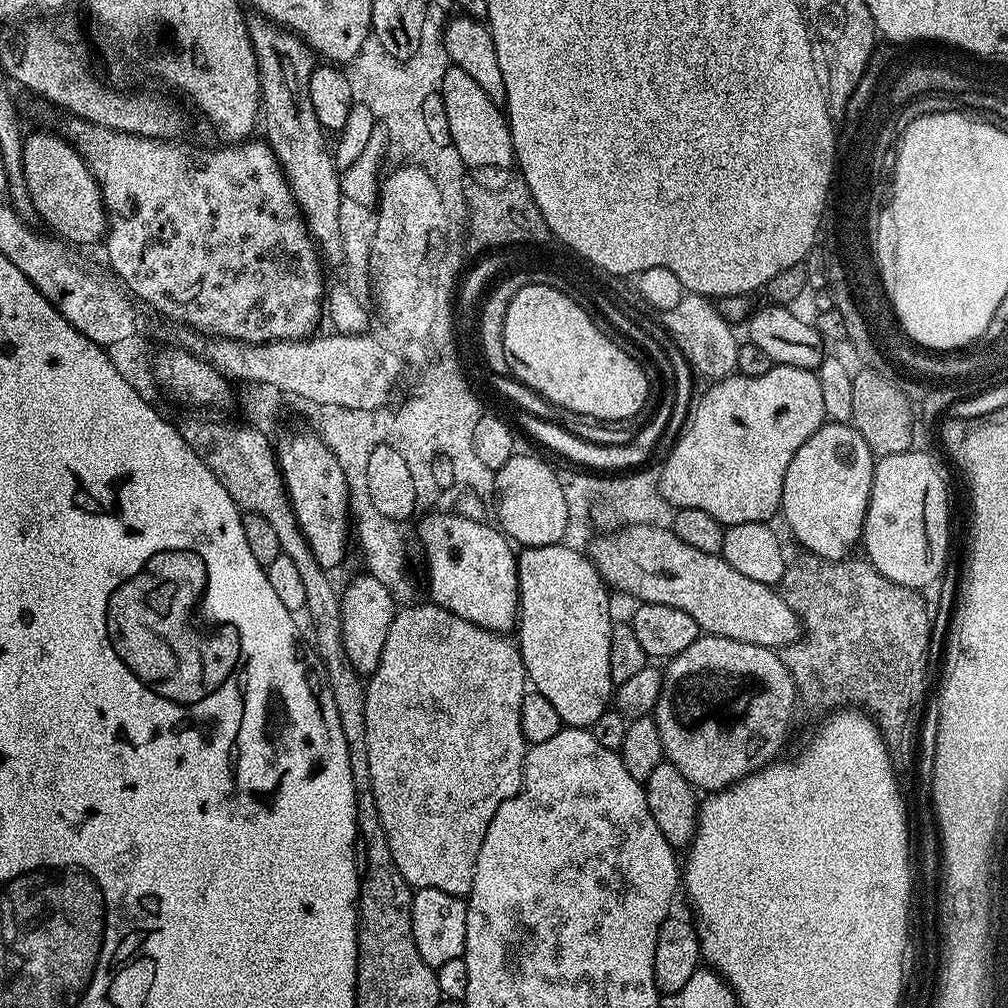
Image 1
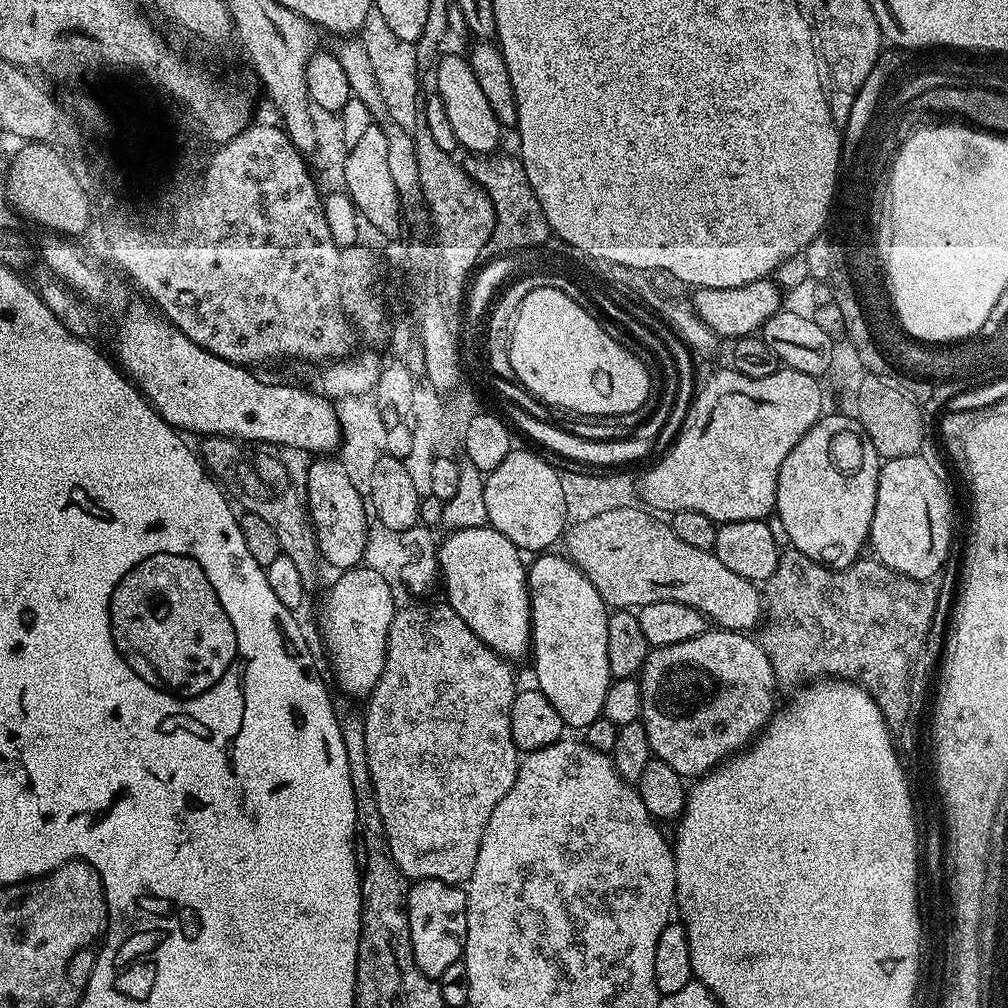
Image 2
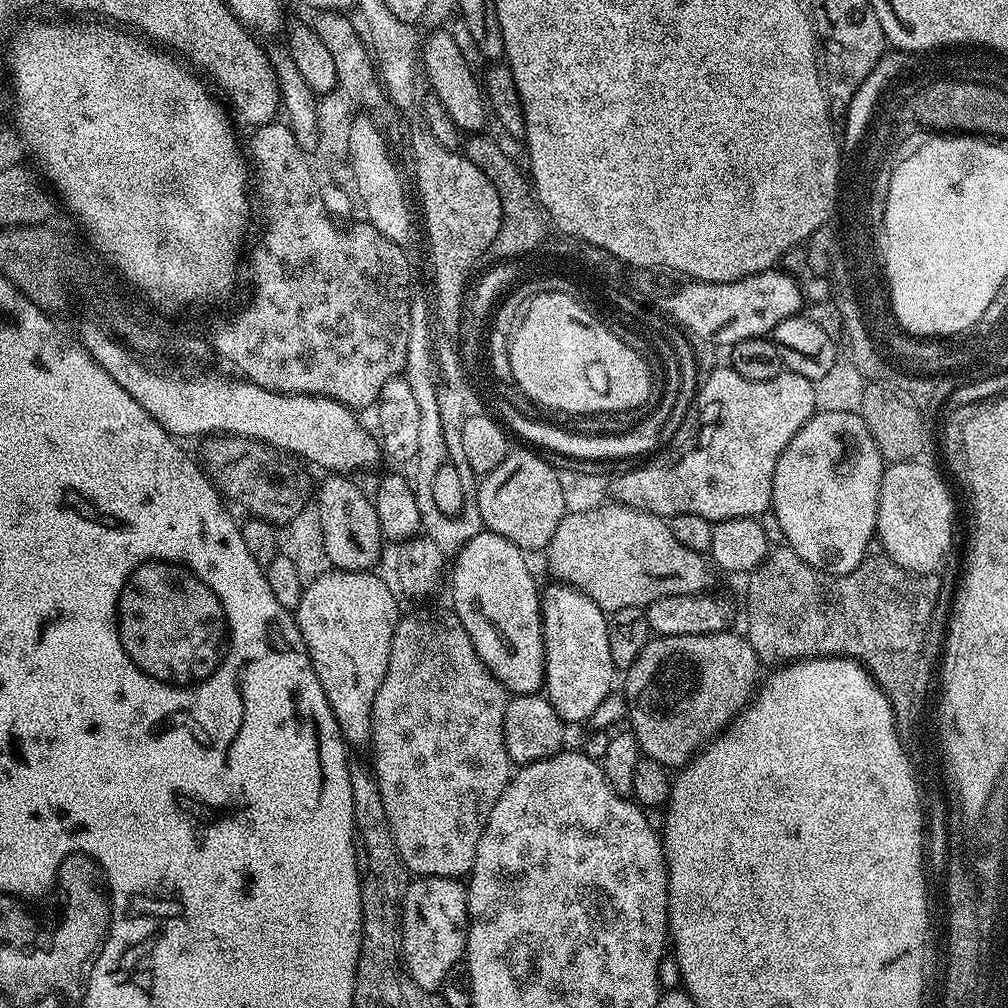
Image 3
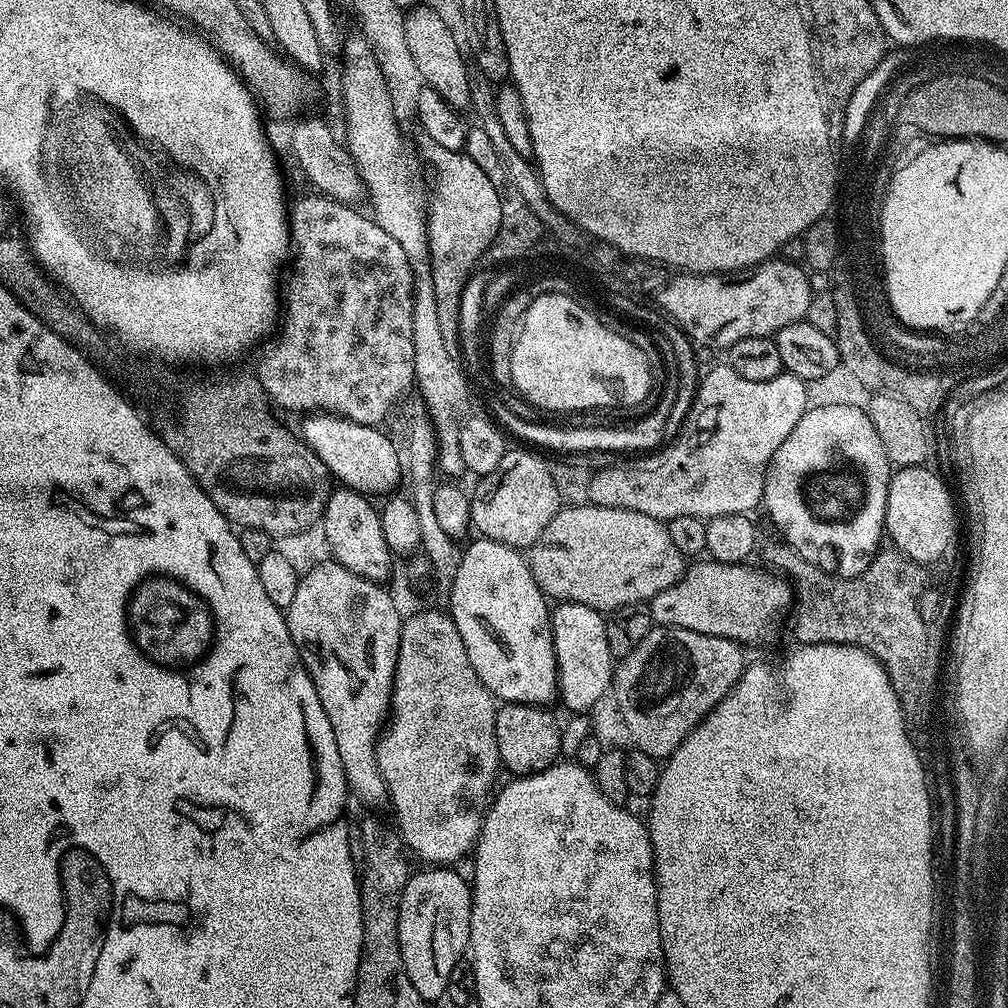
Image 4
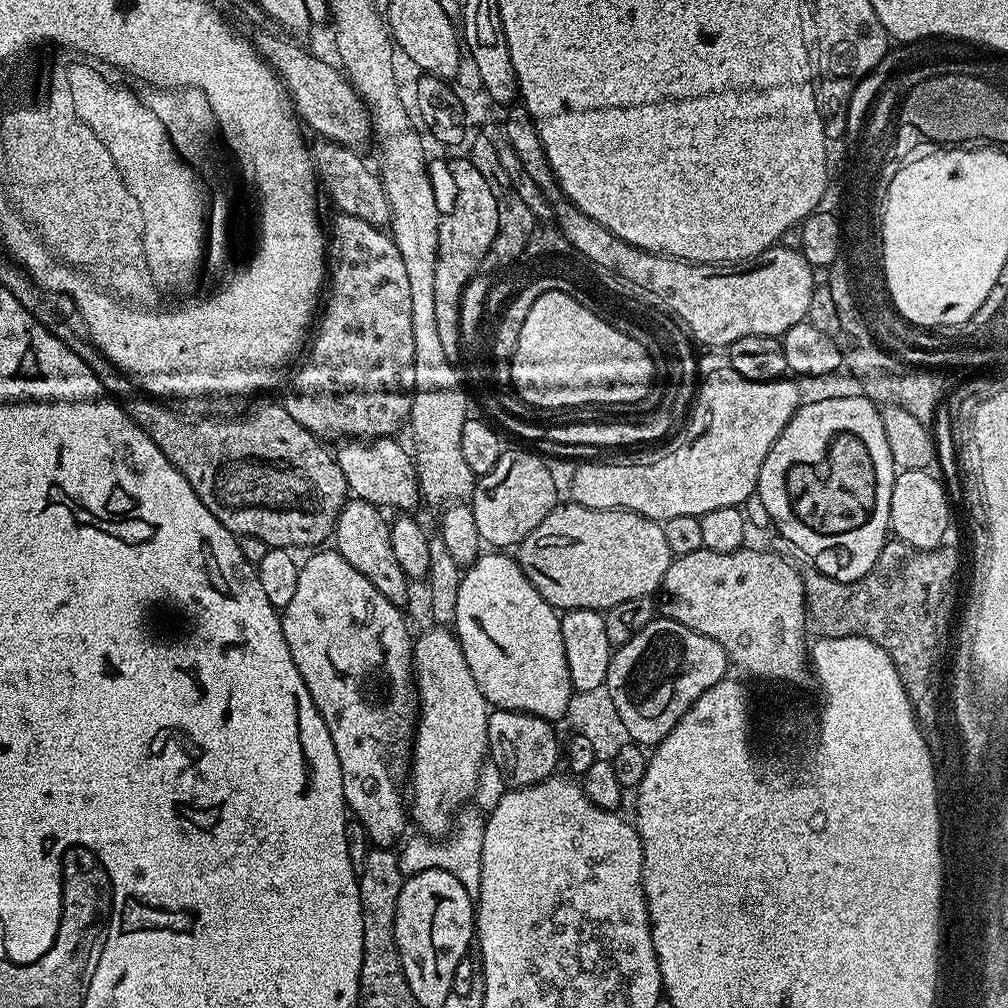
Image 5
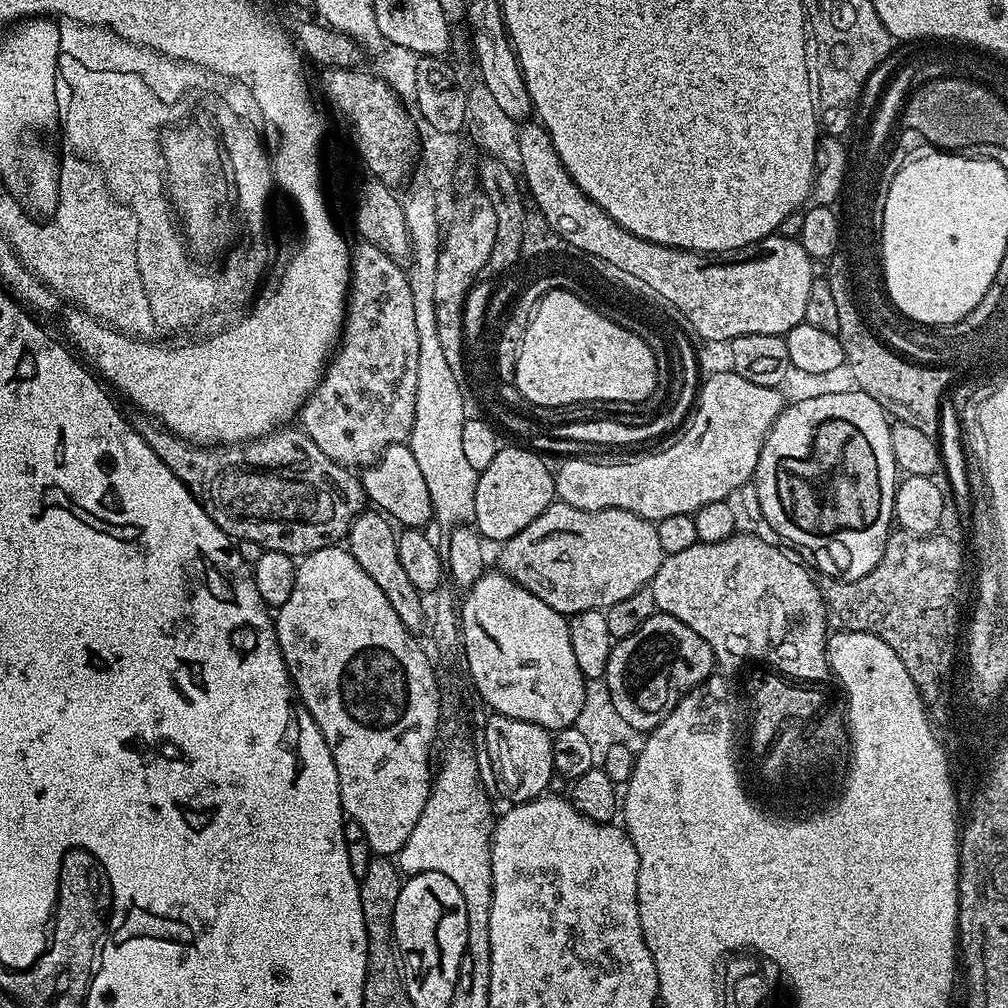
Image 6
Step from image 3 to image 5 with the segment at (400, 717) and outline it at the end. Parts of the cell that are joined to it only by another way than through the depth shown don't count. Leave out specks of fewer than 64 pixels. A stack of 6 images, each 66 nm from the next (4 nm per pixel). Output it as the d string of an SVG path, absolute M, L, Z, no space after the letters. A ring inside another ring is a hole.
M448 626L429 627L415 637L410 665L418 693L418 719L410 744L410 820L424 836L442 838L453 829L459 804L475 790L484 760L486 764L490 705L466 666L455 631Z

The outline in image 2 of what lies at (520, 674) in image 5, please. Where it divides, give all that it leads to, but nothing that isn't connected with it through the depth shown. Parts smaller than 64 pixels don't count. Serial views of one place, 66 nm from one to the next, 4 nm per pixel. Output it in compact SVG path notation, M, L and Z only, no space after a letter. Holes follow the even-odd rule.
M491 526L458 529L445 536L439 545L439 557L447 603L497 654L512 662L523 656L525 659L532 643L532 607L521 549Z

